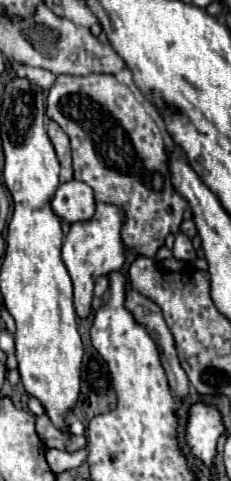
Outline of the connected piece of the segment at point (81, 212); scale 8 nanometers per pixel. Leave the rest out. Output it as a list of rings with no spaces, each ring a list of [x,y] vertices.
[[[69,180],[59,184],[55,196],[51,198],[53,212],[65,222],[81,222],[89,220],[95,214],[95,198],[93,190],[79,180]]]

